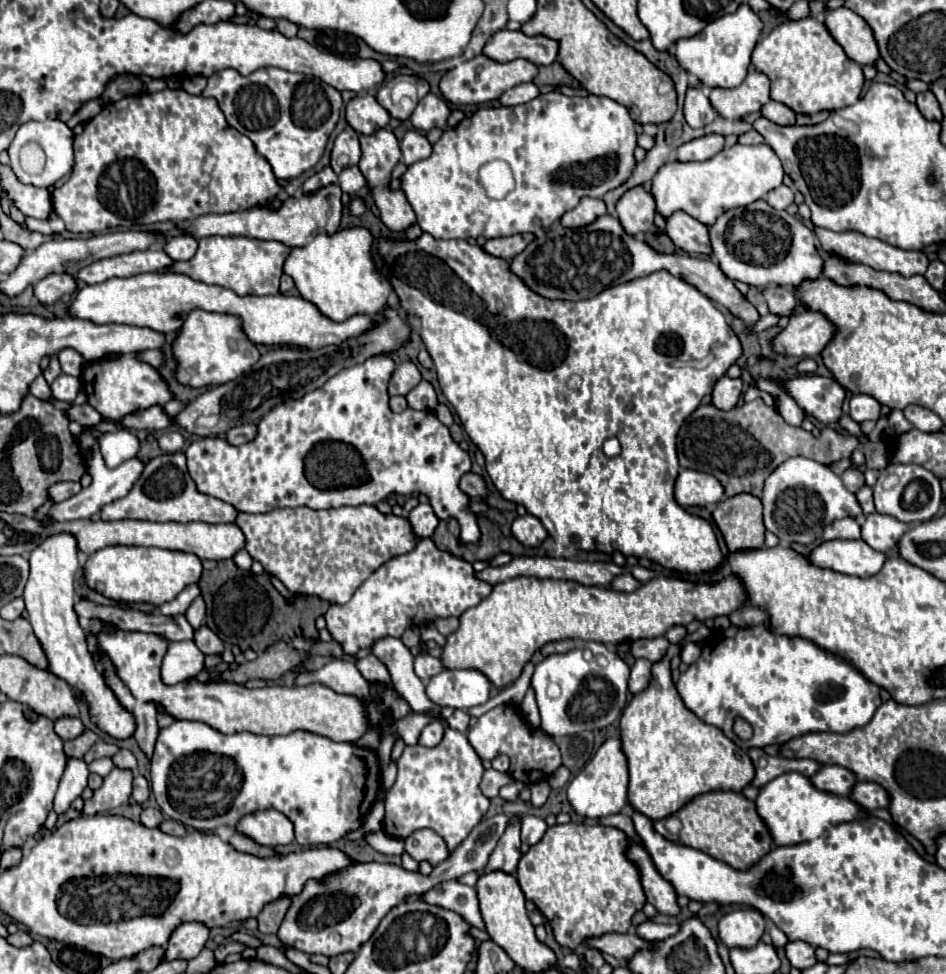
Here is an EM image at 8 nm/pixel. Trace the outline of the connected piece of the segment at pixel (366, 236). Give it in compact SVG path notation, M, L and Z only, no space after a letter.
M351 227L333 235L319 235L309 245L291 249L283 273L293 277L303 299L315 303L319 311L333 321L345 321L351 315L375 315L391 293L391 285L373 273L373 235L363 227Z

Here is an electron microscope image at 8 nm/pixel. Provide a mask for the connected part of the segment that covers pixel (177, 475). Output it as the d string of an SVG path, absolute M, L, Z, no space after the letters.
M171 453L171 455L159 455L145 463L145 469L139 477L139 481L133 485L131 493L127 497L121 497L119 501L113 501L111 505L105 505L101 509L103 521L121 521L121 519L137 519L137 521L205 521L205 523L233 523L237 517L237 511L233 505L227 505L215 497L203 495L195 489L193 479L183 473L183 453Z

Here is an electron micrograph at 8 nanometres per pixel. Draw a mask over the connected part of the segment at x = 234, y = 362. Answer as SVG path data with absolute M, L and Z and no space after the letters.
M191 311L183 323L183 329L173 345L173 353L177 357L177 379L183 385L191 387L205 387L205 385L223 385L233 381L255 361L259 361L257 347L245 337L241 331L239 317L233 315L219 315L219 313L205 313L205 311Z

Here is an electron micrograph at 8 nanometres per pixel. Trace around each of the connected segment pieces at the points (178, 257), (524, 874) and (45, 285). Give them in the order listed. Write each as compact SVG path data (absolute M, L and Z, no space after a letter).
M173 237L173 239L165 241L163 251L173 261L189 261L197 251L197 241L193 237Z
M567 823L549 827L545 837L521 857L517 881L525 897L531 899L551 923L557 943L570 950L575 950L591 937L601 937L605 933L627 933L631 917L647 903L643 887L639 885L639 869L627 861L627 835L601 823Z
M67 273L61 275L47 275L45 279L41 279L35 287L33 293L35 297L43 303L43 305L51 305L55 301L59 301L63 295L73 293L75 291L75 279Z

